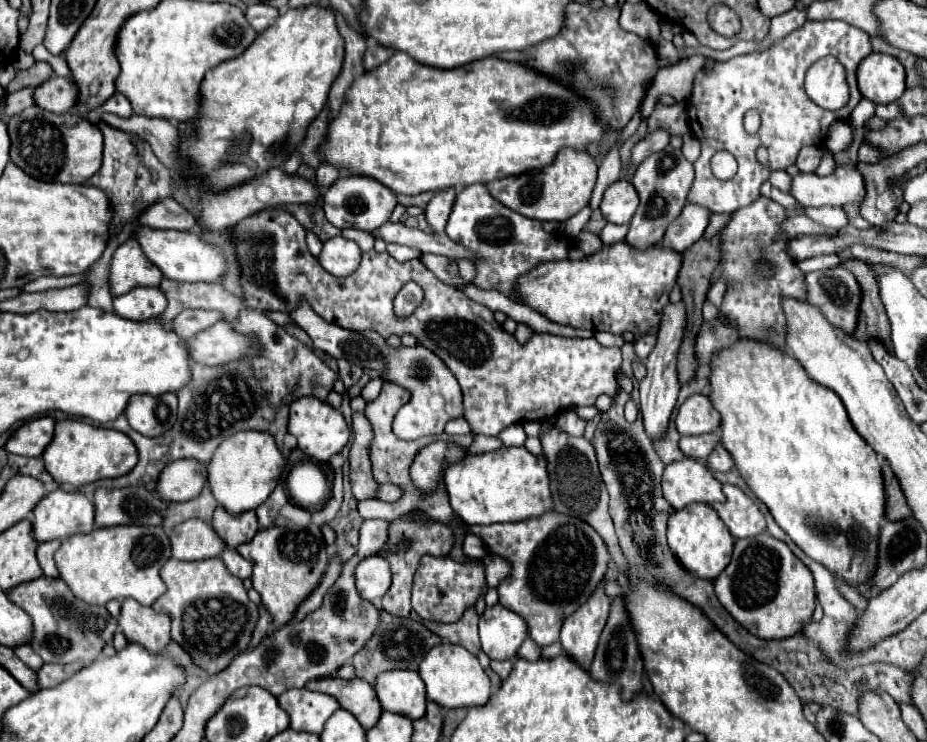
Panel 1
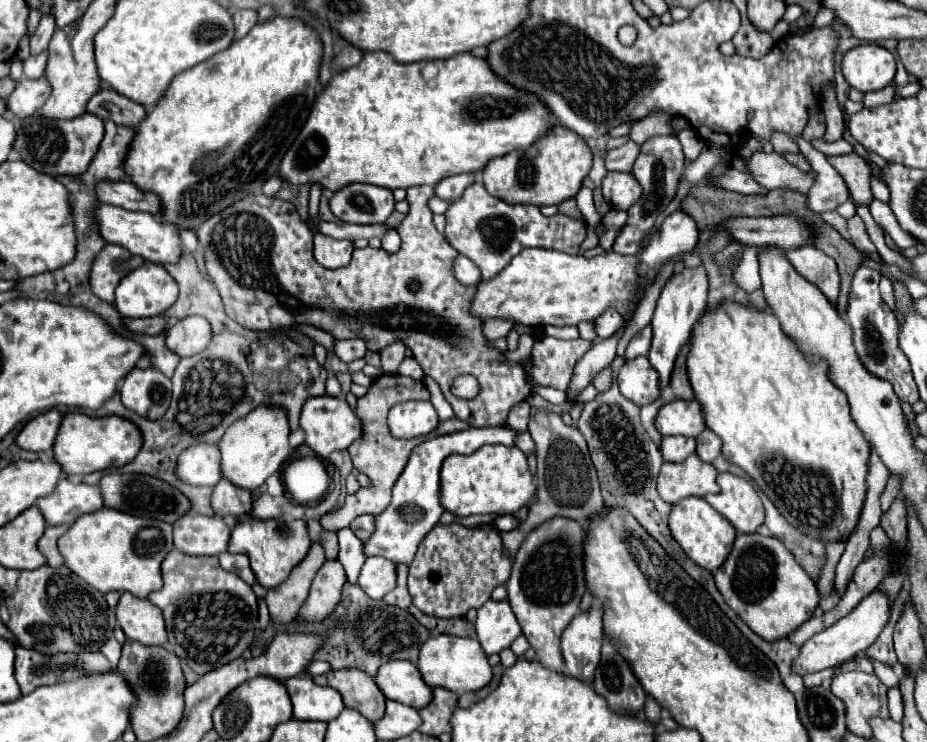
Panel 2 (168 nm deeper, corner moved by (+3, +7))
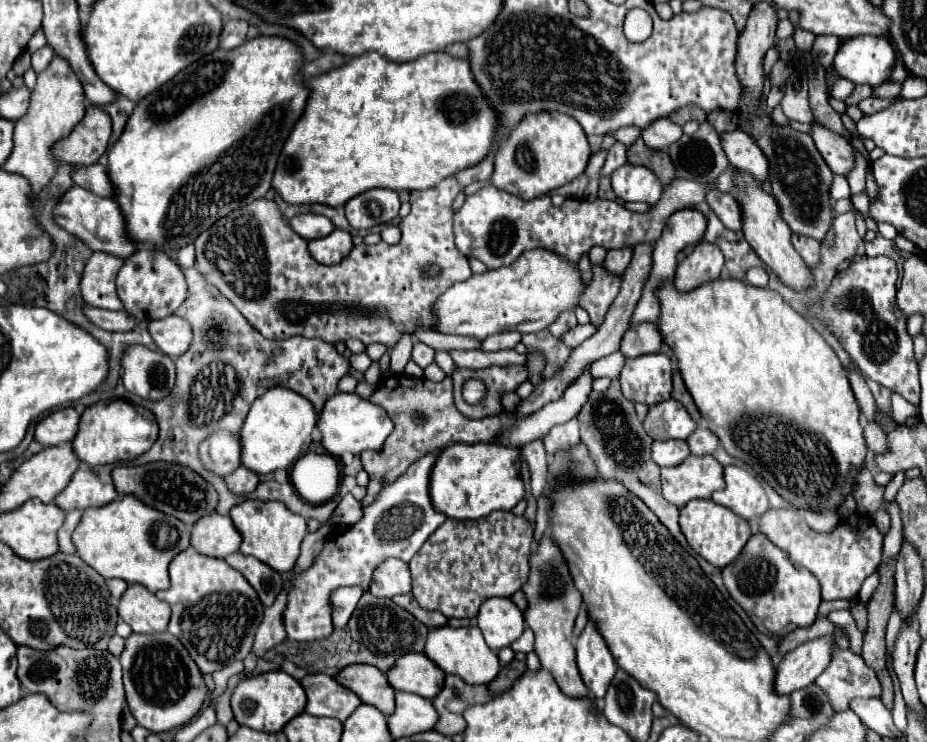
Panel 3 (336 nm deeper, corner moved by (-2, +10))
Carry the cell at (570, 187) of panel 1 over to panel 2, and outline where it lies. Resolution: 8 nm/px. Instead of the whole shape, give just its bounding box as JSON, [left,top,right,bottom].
[484,124,592,206]

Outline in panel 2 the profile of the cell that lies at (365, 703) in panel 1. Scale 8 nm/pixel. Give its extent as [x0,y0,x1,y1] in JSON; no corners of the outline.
[314,668,386,722]

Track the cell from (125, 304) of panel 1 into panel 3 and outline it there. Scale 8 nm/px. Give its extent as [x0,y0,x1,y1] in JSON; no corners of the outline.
[117,249,187,321]

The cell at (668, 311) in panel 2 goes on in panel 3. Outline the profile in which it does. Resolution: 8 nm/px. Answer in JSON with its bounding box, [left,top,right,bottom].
[673,241,723,293]

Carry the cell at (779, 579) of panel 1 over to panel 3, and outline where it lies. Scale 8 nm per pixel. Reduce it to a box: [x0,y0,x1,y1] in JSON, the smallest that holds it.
[723,533,821,639]

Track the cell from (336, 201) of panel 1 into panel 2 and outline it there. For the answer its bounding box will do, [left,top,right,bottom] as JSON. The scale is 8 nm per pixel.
[330,184,394,224]

